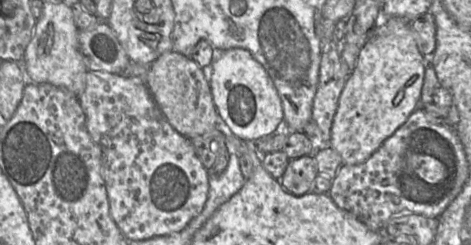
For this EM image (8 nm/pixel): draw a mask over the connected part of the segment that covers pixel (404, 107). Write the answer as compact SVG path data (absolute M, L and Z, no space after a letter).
M382 17L360 50L333 118L331 147L339 153L344 165L365 162L419 107L426 64L409 20Z

